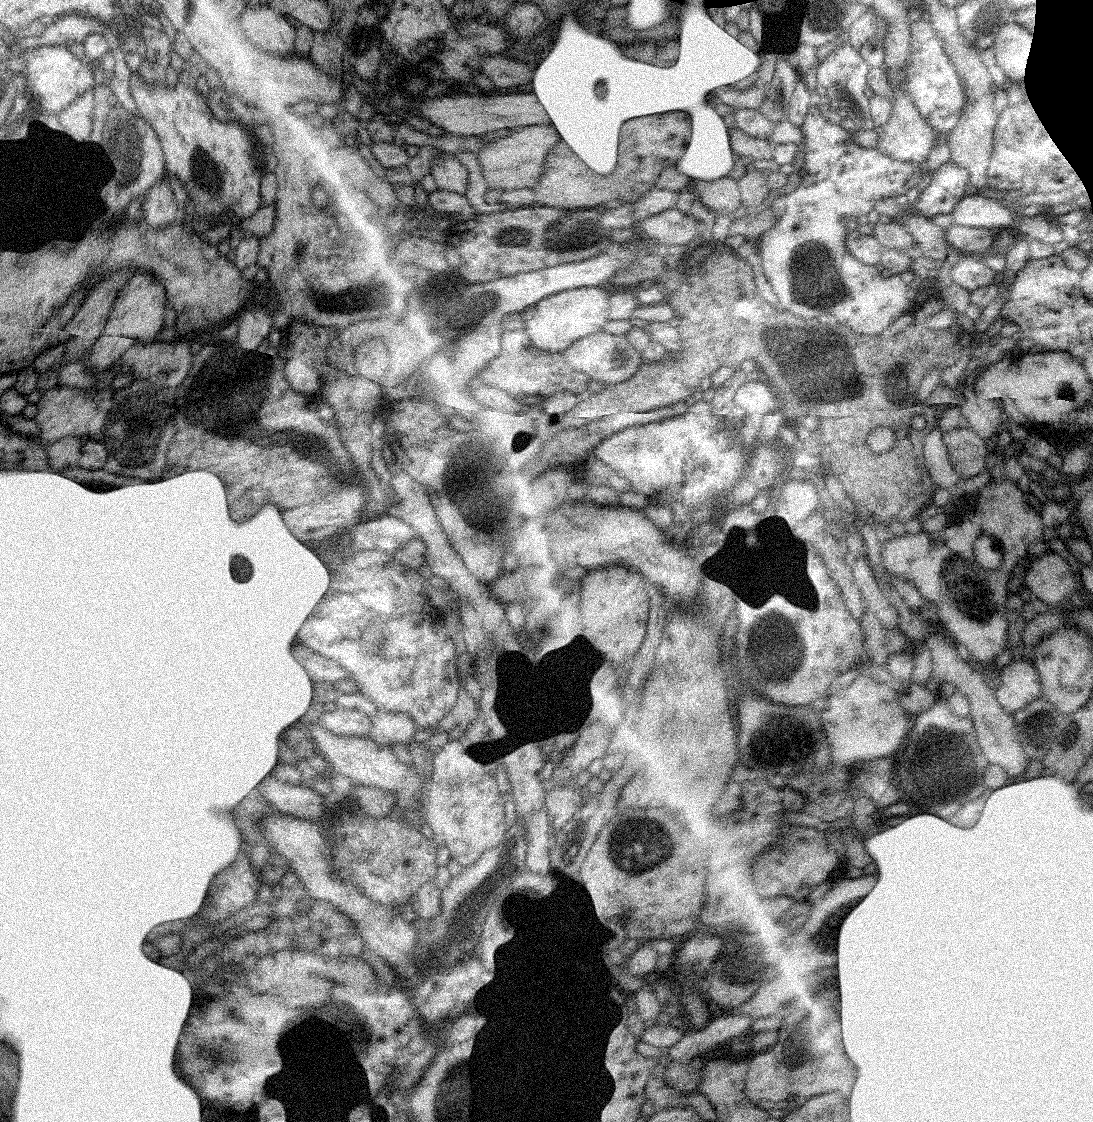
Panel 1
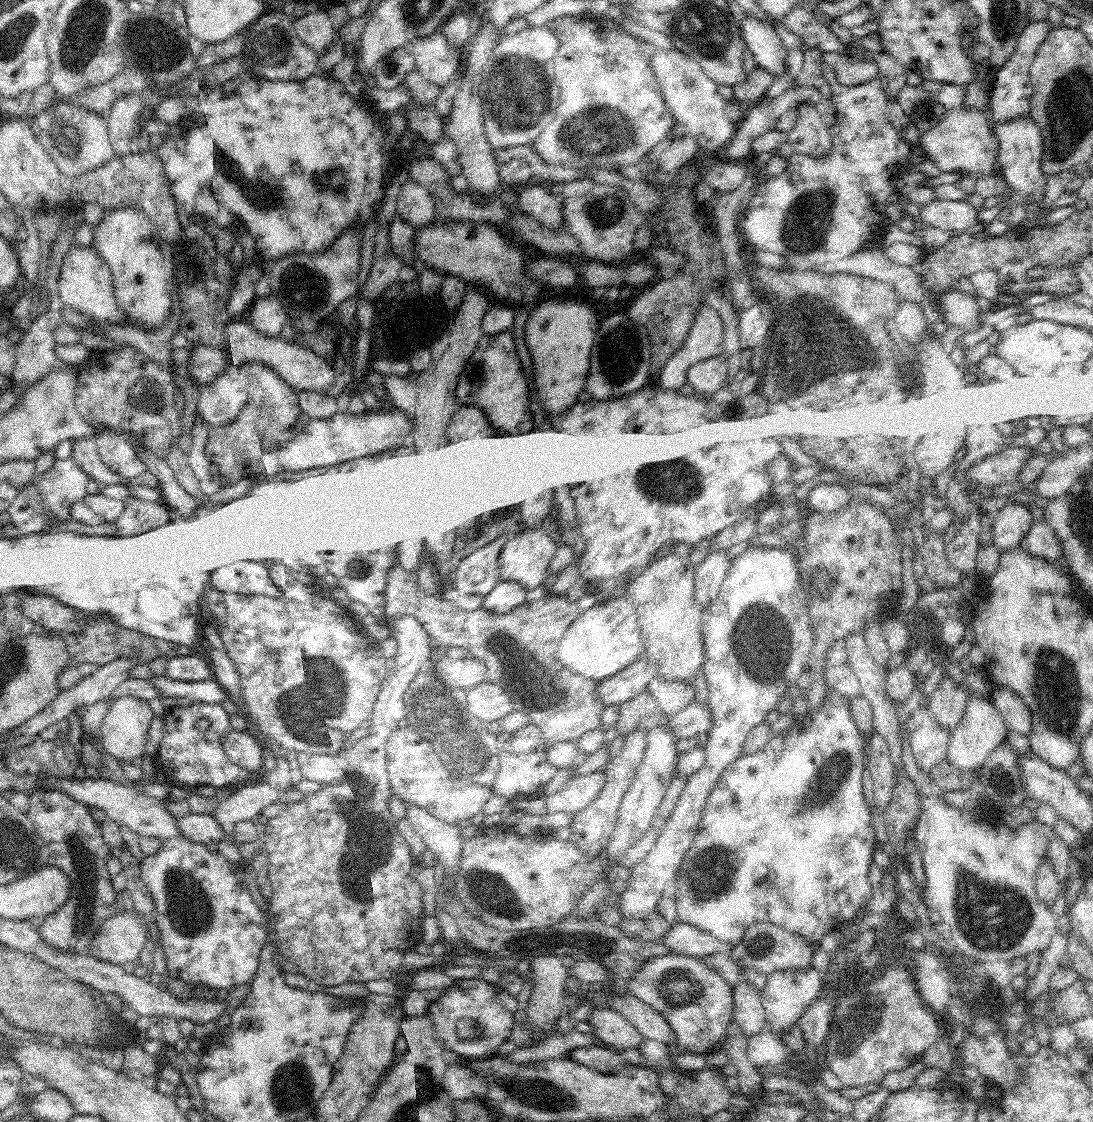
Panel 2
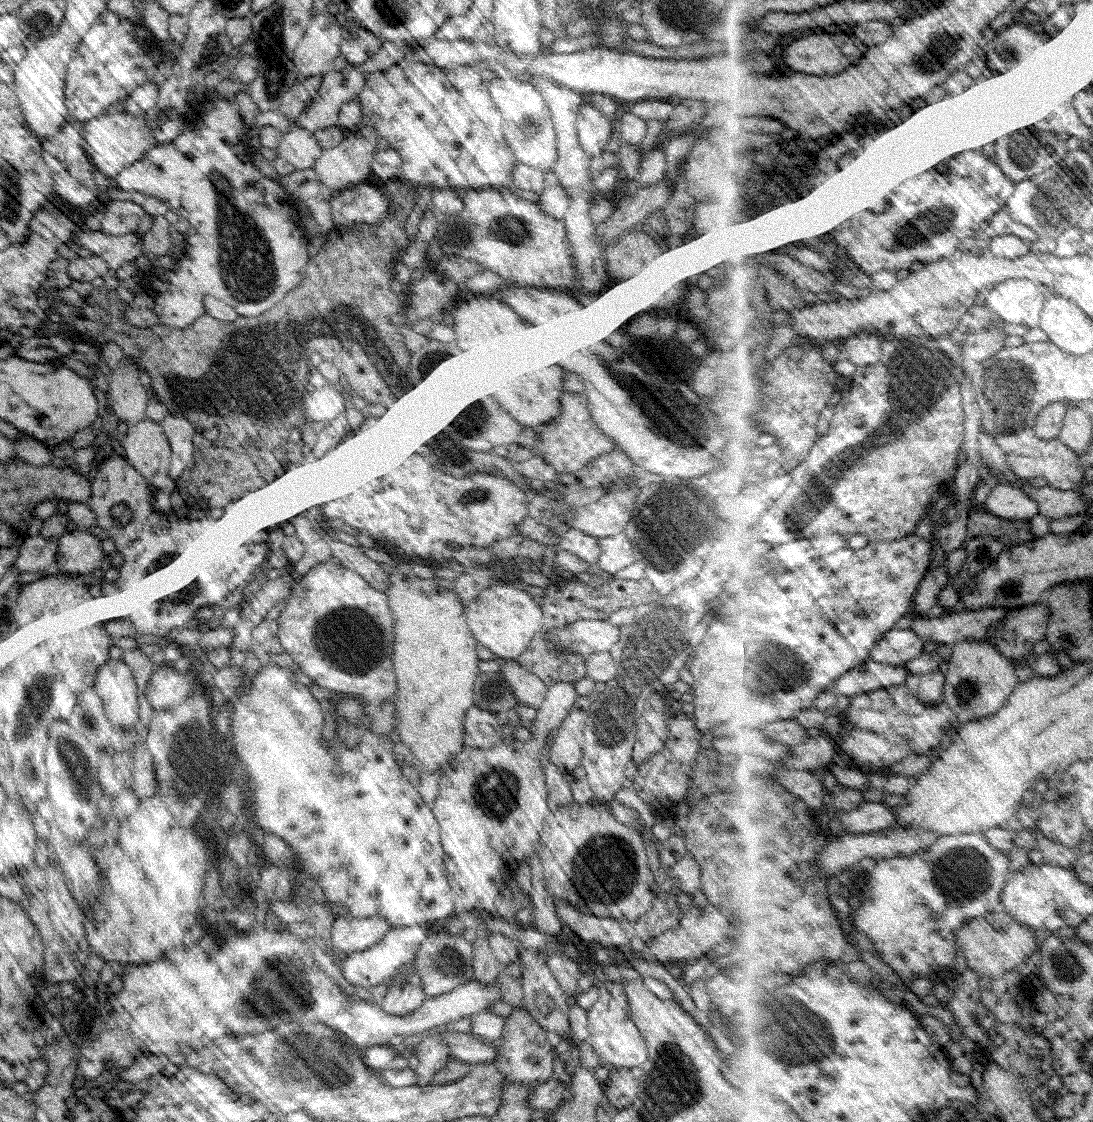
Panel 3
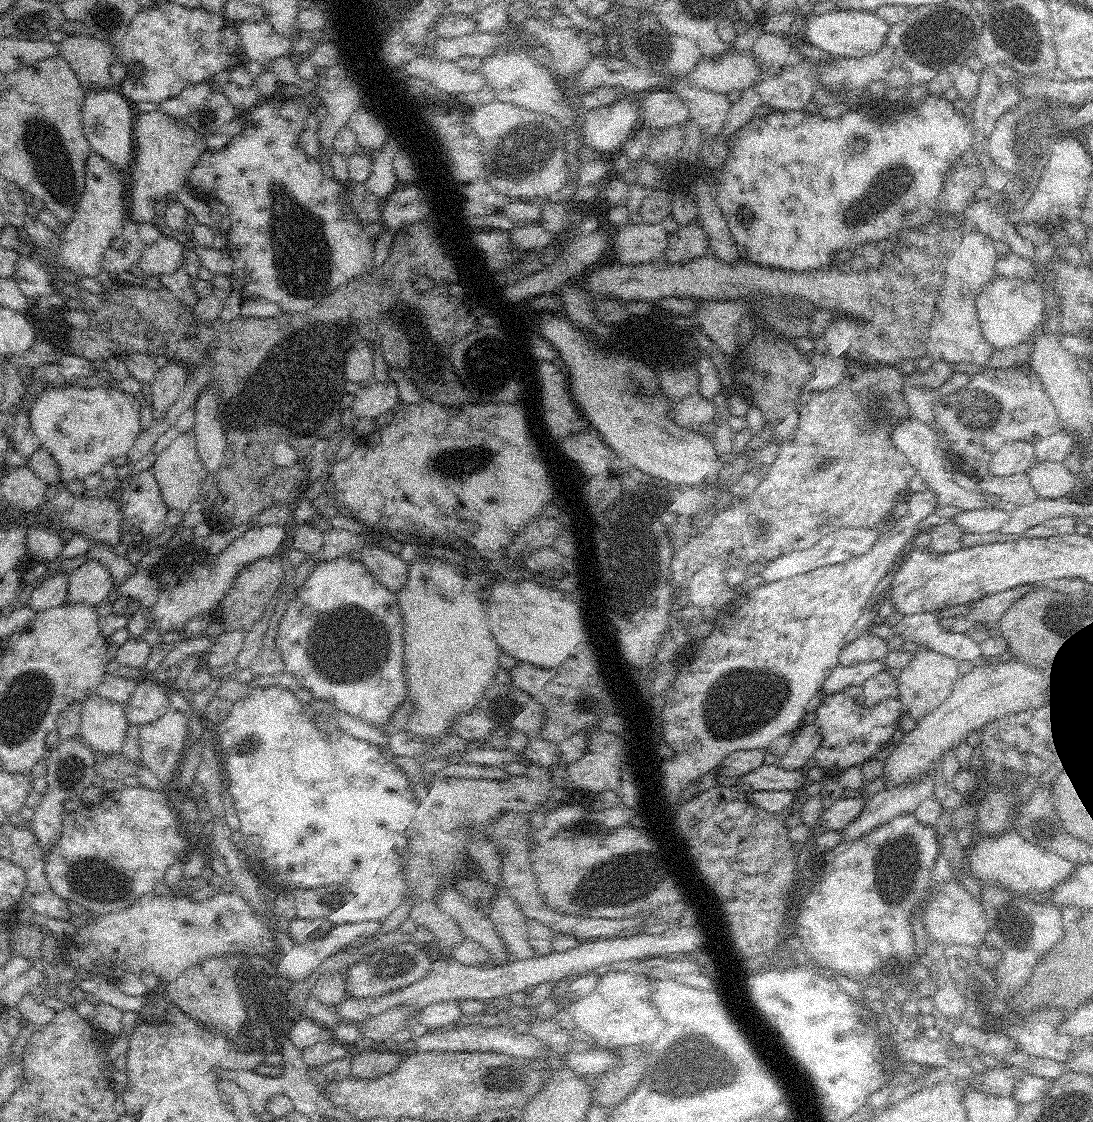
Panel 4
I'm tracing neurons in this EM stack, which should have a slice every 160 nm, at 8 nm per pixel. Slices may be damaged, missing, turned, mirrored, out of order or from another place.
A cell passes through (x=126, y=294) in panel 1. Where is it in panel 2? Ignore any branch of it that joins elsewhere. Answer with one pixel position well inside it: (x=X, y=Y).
(x=86, y=282)

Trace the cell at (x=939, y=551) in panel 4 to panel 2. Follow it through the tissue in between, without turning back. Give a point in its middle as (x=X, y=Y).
(x=141, y=517)

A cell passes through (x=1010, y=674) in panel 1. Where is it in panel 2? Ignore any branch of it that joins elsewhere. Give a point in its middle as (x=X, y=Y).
(x=981, y=726)

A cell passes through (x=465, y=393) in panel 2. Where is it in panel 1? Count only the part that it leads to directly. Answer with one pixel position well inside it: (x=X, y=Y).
(x=530, y=375)

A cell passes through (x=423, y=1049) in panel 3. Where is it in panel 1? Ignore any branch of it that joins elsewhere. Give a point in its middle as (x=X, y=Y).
(x=723, y=1082)

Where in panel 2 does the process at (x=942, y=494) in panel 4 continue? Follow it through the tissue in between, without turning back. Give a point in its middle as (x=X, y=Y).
(x=218, y=404)

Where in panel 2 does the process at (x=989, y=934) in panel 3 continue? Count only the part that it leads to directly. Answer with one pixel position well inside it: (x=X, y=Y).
(x=122, y=939)

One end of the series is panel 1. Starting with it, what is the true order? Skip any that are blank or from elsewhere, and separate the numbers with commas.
1, 3, 4, 2

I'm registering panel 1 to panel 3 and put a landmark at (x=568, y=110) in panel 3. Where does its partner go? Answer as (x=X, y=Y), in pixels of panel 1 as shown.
(x=458, y=148)

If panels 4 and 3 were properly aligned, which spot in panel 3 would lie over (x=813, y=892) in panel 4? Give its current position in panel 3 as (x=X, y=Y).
(x=861, y=896)

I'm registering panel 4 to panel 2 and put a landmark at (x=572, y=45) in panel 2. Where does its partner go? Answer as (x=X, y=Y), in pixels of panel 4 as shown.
(x=461, y=120)

